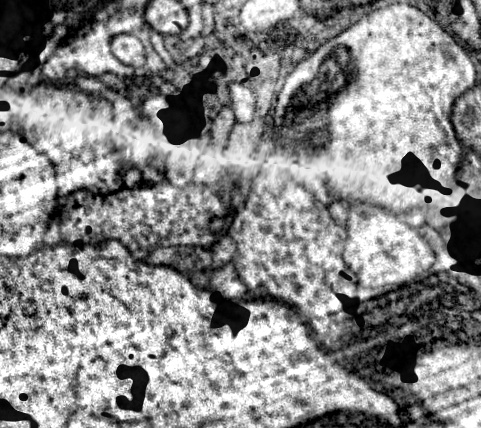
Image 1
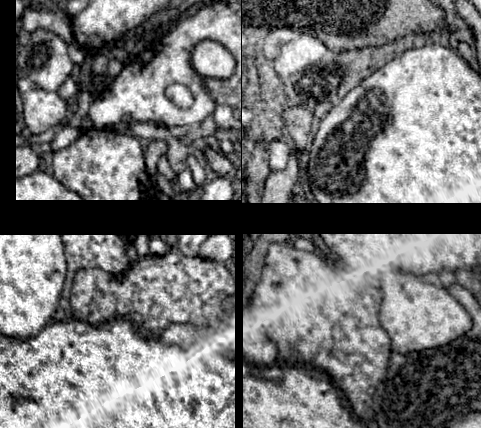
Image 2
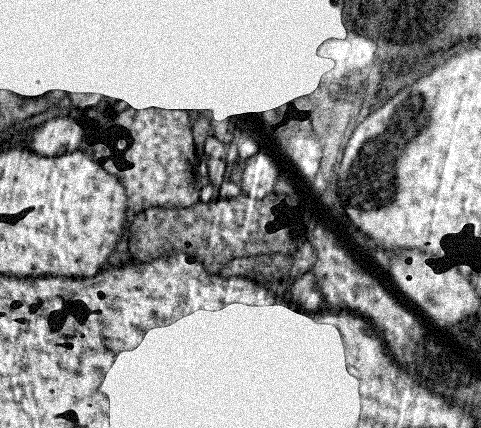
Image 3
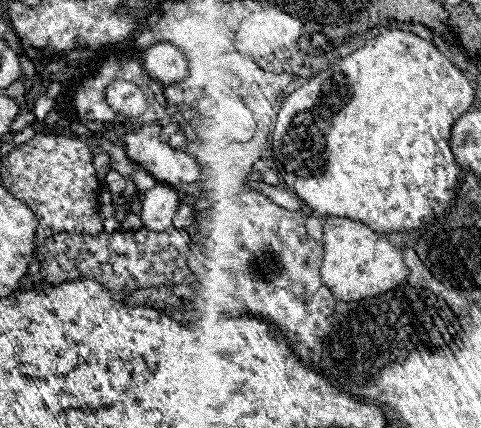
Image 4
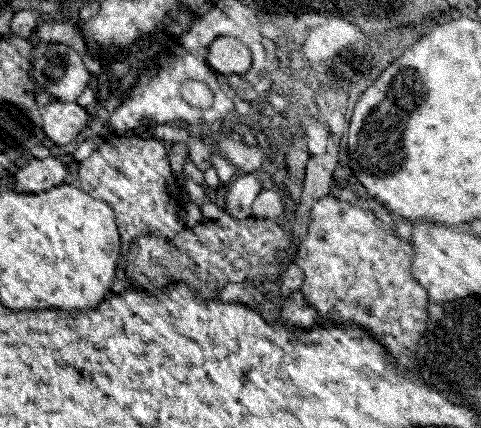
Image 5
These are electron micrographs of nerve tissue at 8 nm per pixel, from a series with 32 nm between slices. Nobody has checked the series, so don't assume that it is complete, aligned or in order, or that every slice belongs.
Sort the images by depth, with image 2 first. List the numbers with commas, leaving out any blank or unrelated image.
2, 5, 1, 3, 4

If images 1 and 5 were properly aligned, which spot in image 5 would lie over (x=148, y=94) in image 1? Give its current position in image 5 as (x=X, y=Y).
(x=220, y=135)

